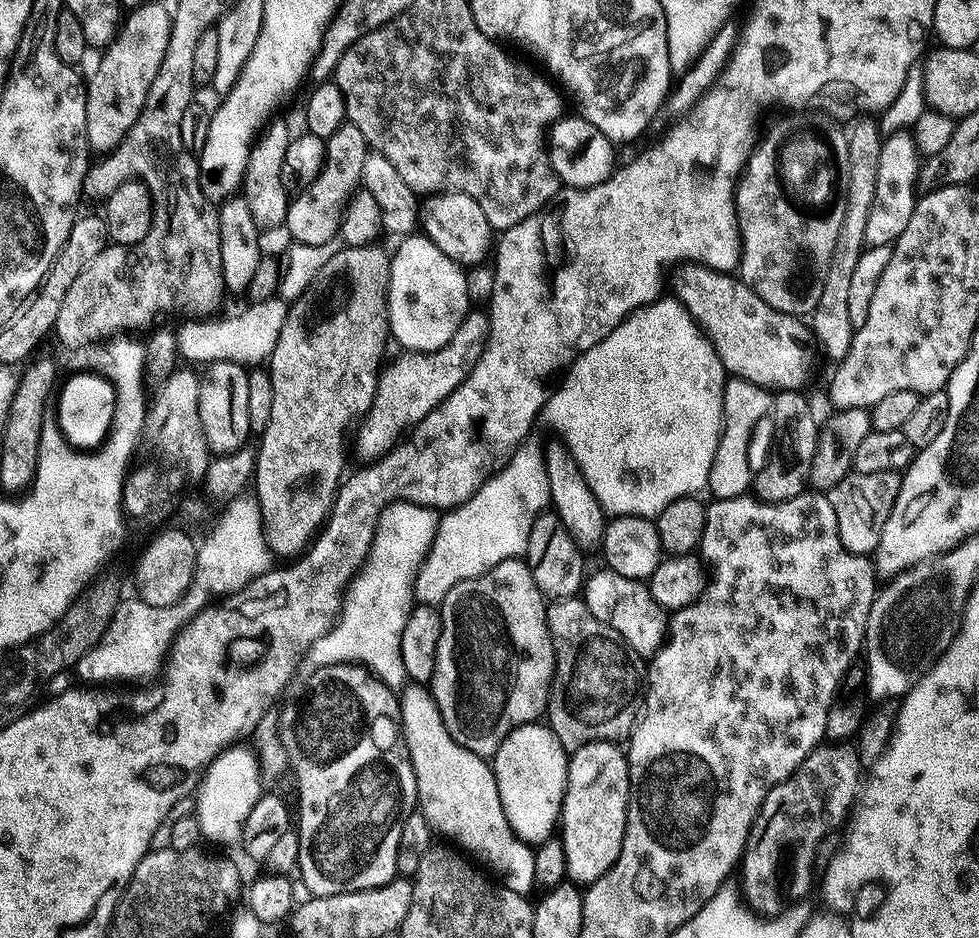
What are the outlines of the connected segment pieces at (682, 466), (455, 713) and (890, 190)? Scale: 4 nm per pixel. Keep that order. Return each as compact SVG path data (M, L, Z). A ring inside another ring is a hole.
M661 298L652 304L646 304L637 312L632 312L621 324L608 331L594 346L590 346L585 352L581 352L570 367L563 373L564 381L556 388L556 393L549 395L544 401L542 420L545 420L554 431L565 448L576 459L576 465L584 476L584 481L590 486L594 498L604 507L609 517L614 516L647 516L659 517L666 506L682 496L695 497L698 492L704 492L708 487L710 466L714 462L714 450L718 450L718 438L720 427L724 425L724 385L726 373L714 346L704 335L704 329L697 324L696 319L690 315L684 305L675 298Z
M511 558L498 562L488 572L480 576L474 576L469 580L458 582L446 594L446 598L439 605L440 637L438 638L438 650L436 651L436 665L430 677L430 691L440 707L446 726L452 729L452 737L466 750L470 750L476 756L485 758L495 757L498 746L512 733L512 729L539 721L548 711L548 692L552 688L552 675L556 669L556 659L552 649L552 640L548 636L548 604L544 593L538 590L534 582L534 574L530 574L527 563L520 558ZM456 720L464 724L464 728L458 728Z
M899 132L887 137L880 145L878 158L878 186L874 186L874 202L870 206L870 224L875 235L885 246L895 244L896 239L906 230L906 222L910 222L910 214L916 209L918 199L917 176L922 165L921 157L916 150L911 135Z

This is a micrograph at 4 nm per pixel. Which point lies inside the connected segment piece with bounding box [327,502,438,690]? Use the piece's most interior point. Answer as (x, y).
(377, 600)

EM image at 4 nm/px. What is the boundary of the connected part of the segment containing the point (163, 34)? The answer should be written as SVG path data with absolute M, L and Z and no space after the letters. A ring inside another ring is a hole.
M142 2L137 8L131 9L123 17L120 31L116 33L111 44L103 49L100 61L92 72L92 77L87 77L86 91L86 134L88 147L93 153L107 154L114 151L123 142L130 126L138 122L138 114L142 114L142 106L146 102L147 91L158 74L159 67L166 55L167 43L170 42L173 13L164 4L148 4Z

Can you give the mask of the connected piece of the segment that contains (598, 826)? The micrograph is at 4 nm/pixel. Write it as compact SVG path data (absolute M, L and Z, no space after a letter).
M595 740L571 753L568 757L568 781L564 787L564 807L558 821L559 827L564 827L562 839L566 850L567 879L571 883L587 886L610 870L622 850L628 819L628 757L625 749L610 740Z

